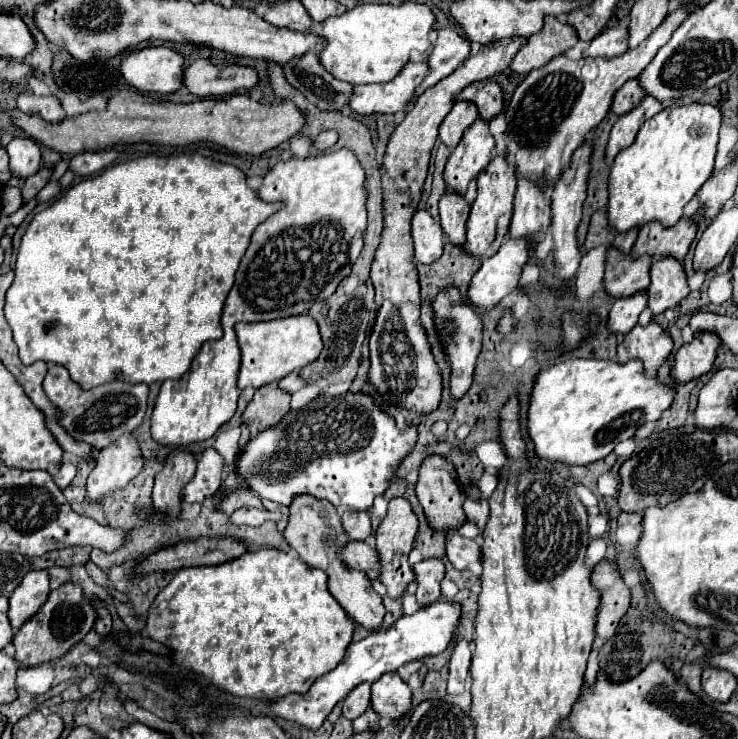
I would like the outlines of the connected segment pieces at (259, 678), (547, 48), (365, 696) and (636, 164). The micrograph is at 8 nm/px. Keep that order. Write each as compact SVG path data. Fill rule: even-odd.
M261 549L223 565L175 571L173 581L149 609L145 635L171 647L177 667L205 677L217 689L237 697L279 699L289 693L307 693L317 677L337 667L351 643L353 627L353 619L331 597L321 569L313 569L279 549Z
M545 17L545 25L539 33L527 39L525 47L513 57L509 69L513 73L525 75L537 67L547 65L555 55L565 53L577 45L577 35L571 25L561 23L557 17Z
M361 683L345 697L345 701L343 701L343 715L353 721L361 713L365 713L369 703L371 703L371 685L369 683Z
M705 103L665 107L647 119L631 147L615 157L609 175L609 223L625 233L649 221L675 225L683 207L711 177L719 141L721 111Z

